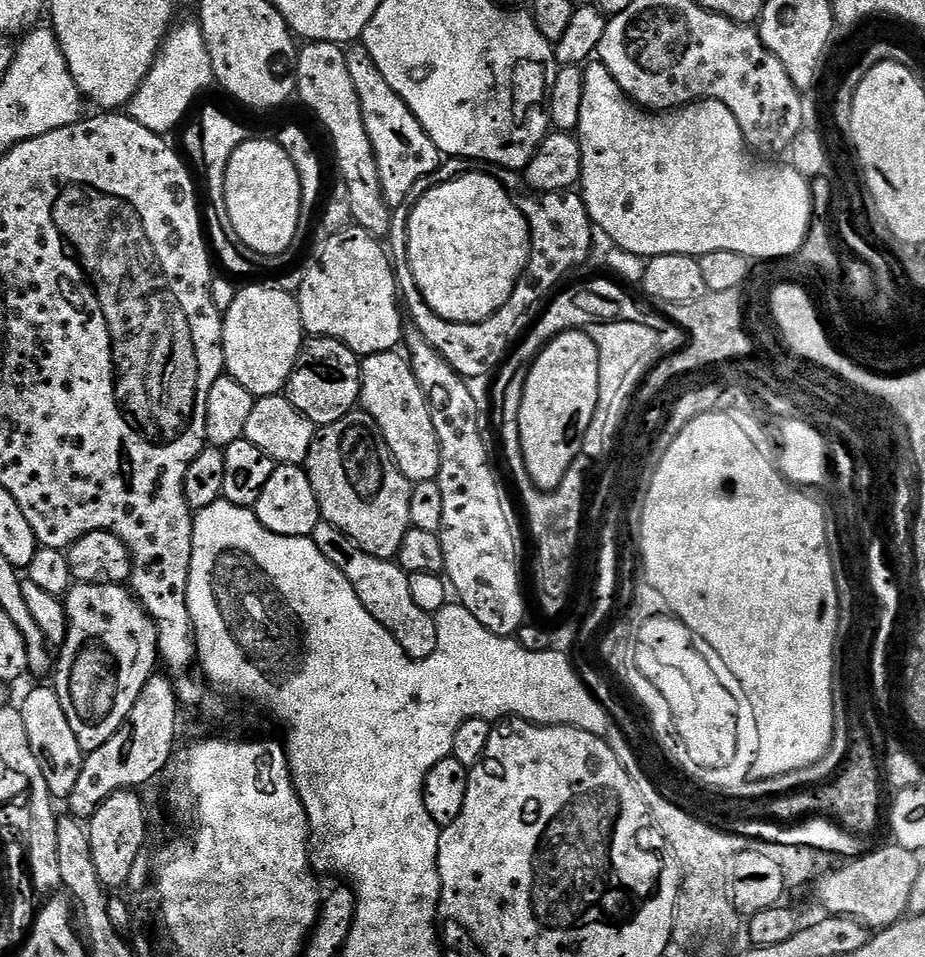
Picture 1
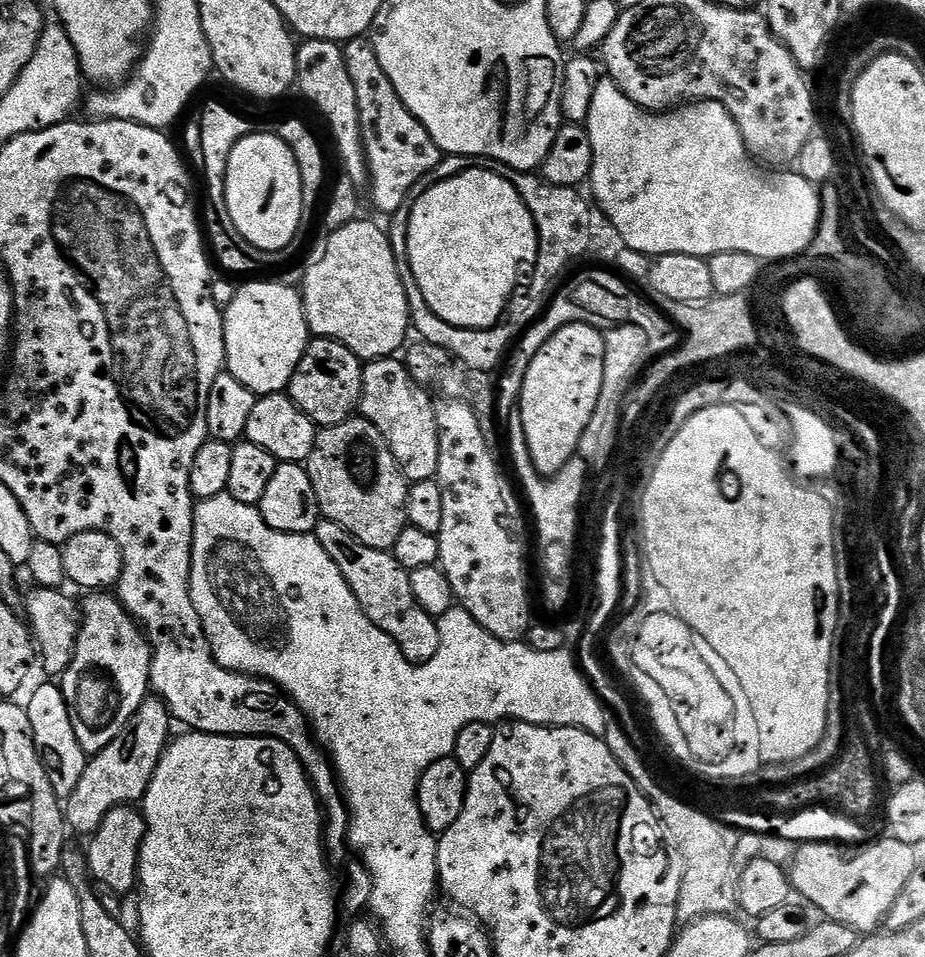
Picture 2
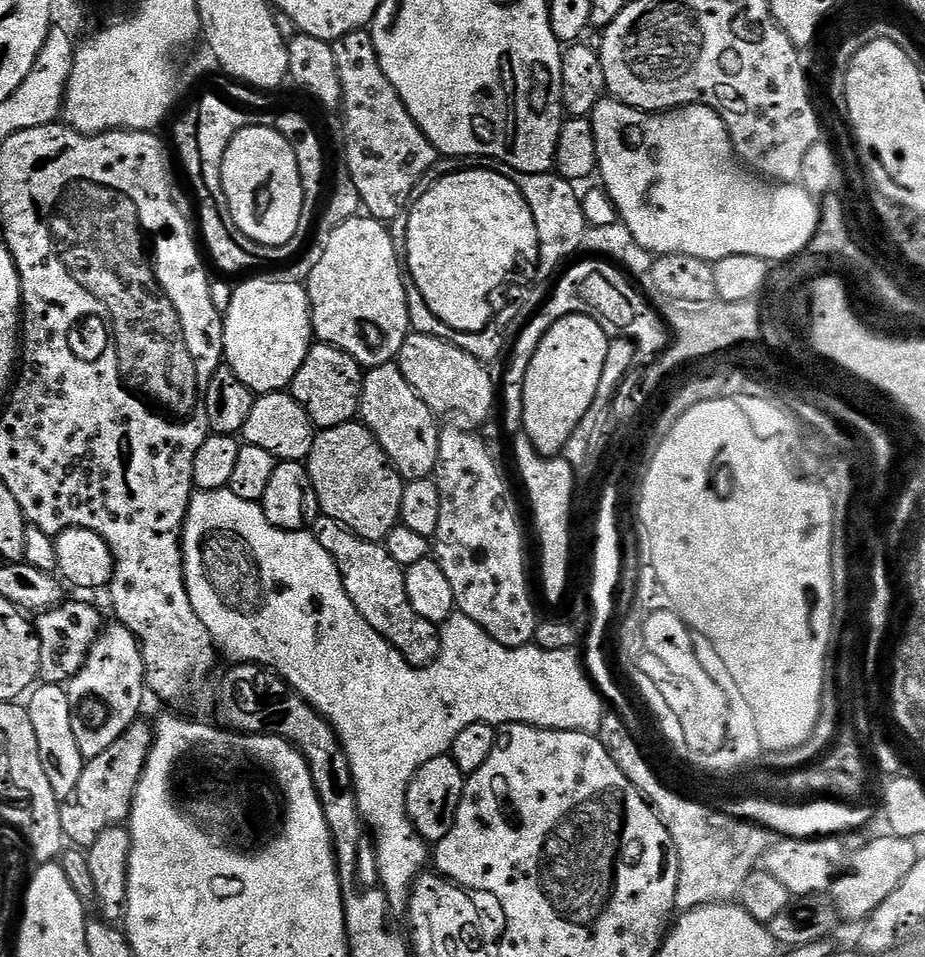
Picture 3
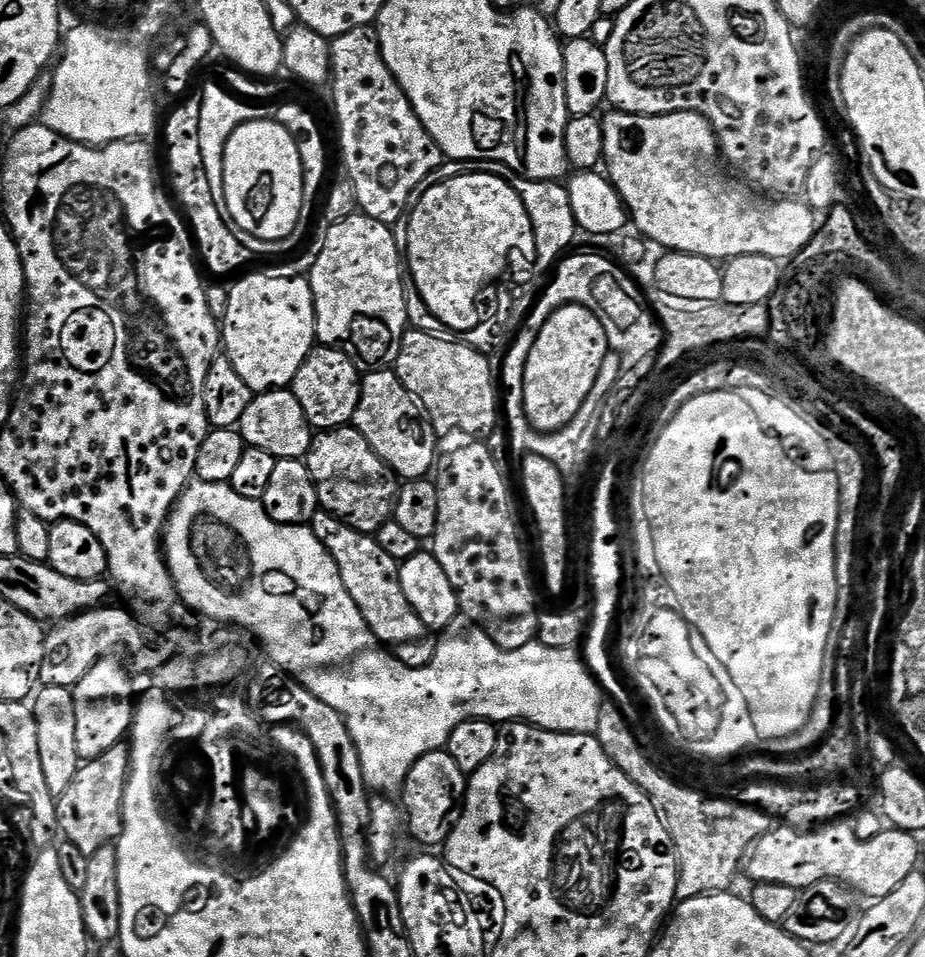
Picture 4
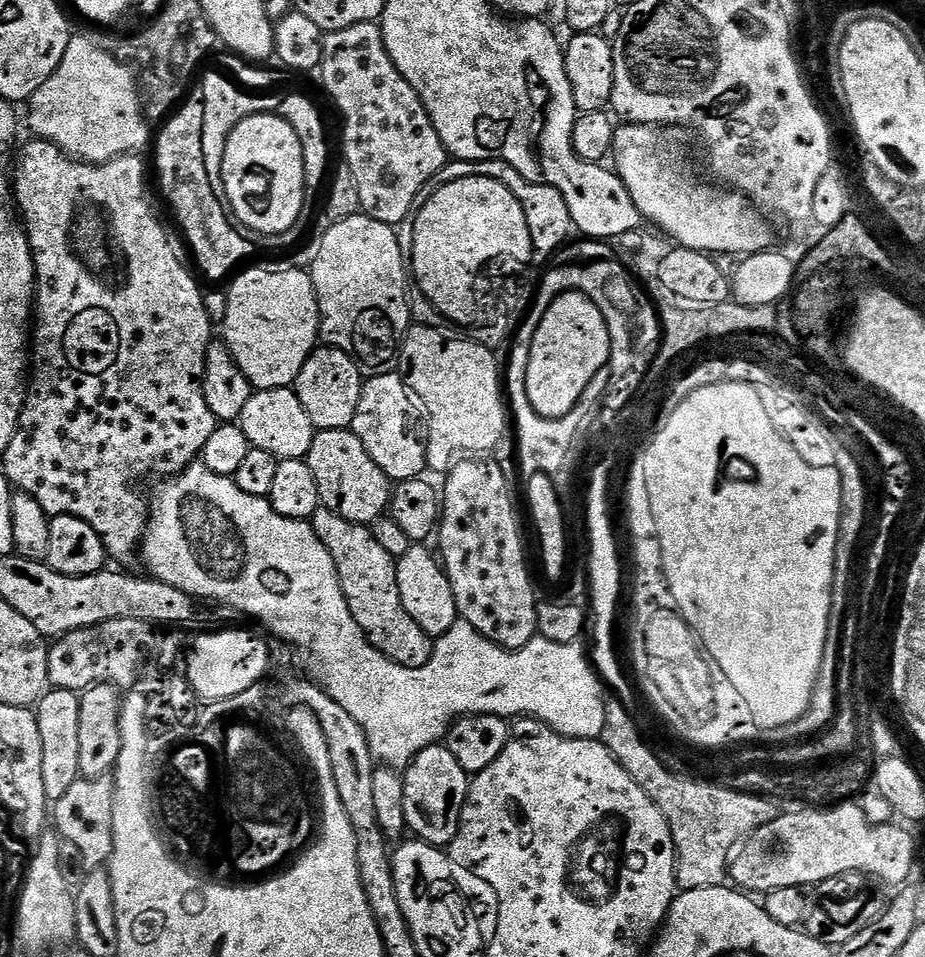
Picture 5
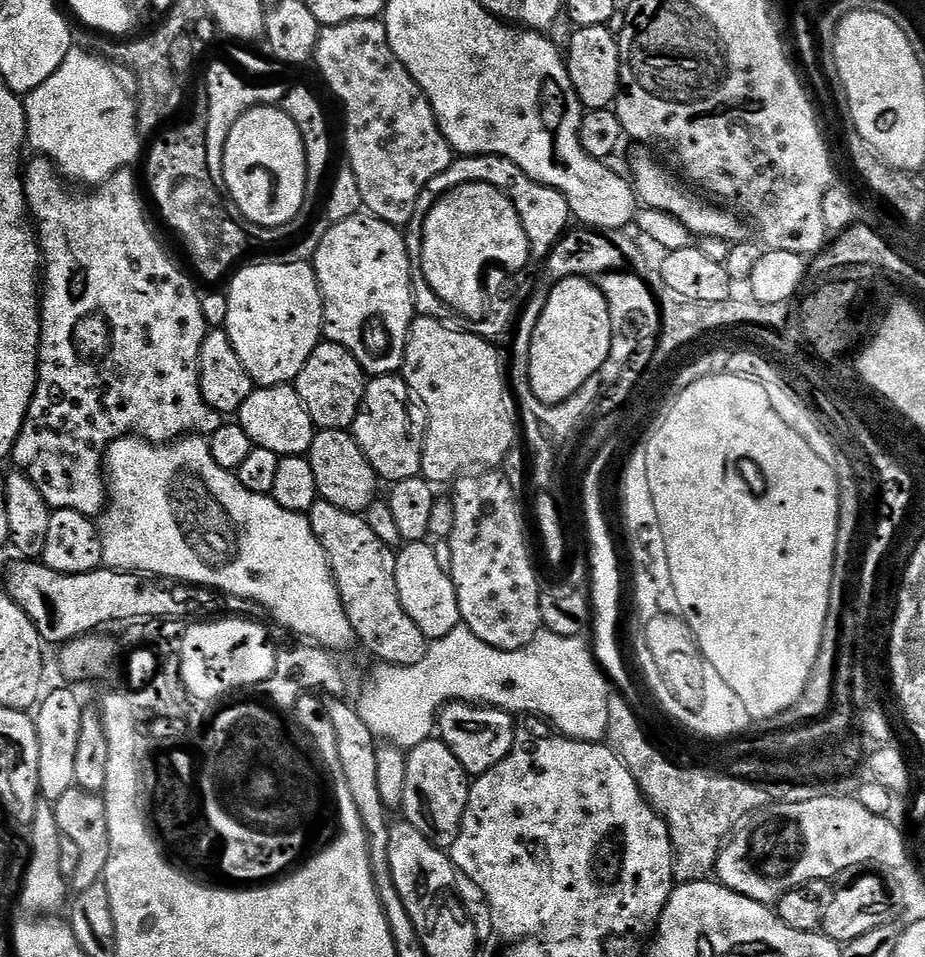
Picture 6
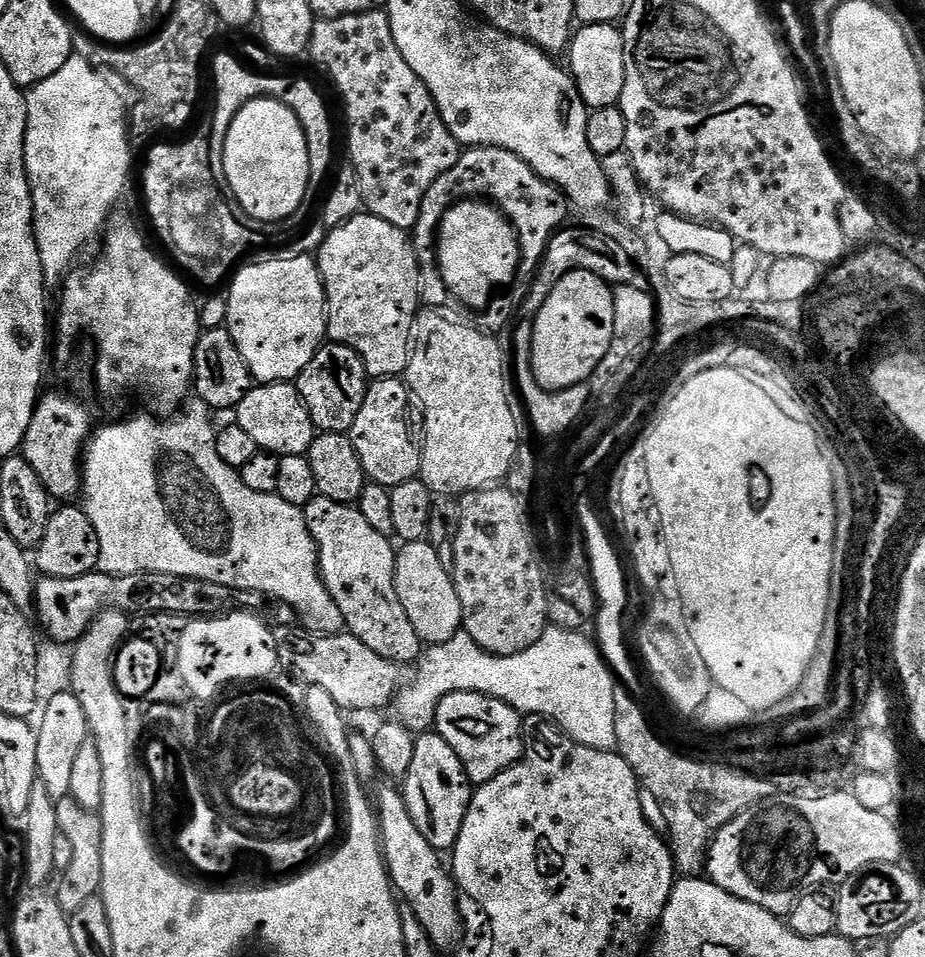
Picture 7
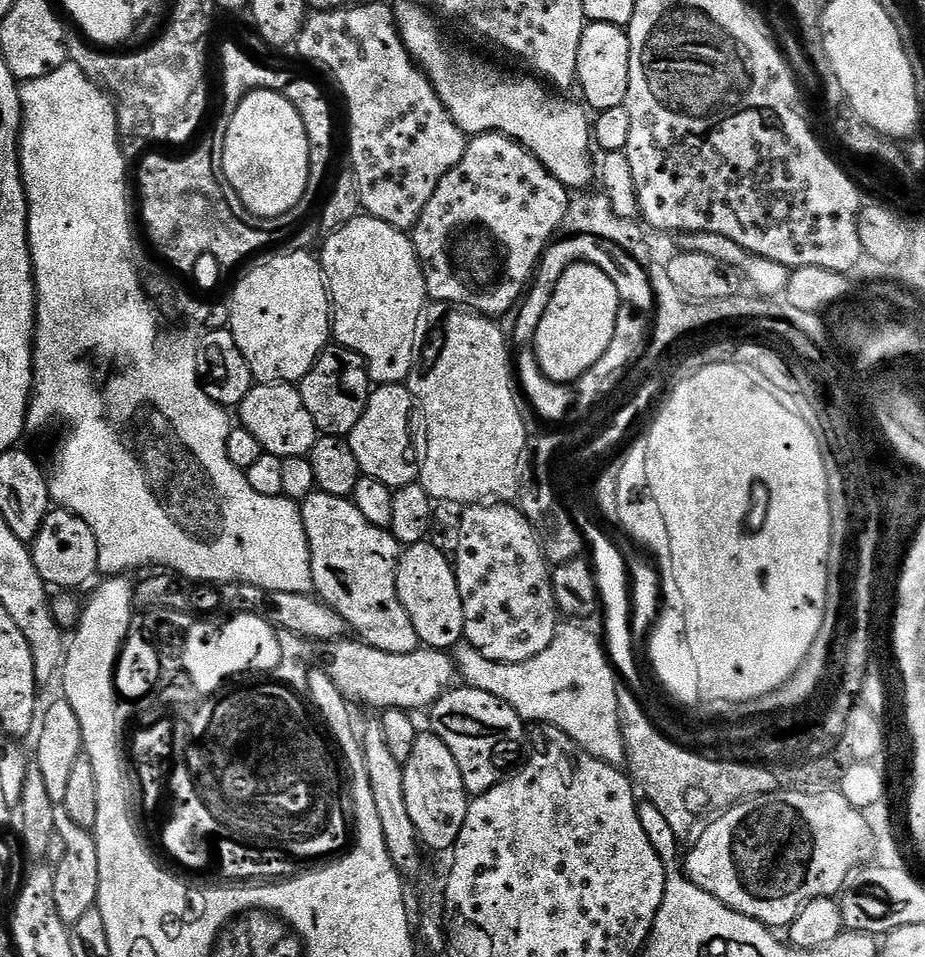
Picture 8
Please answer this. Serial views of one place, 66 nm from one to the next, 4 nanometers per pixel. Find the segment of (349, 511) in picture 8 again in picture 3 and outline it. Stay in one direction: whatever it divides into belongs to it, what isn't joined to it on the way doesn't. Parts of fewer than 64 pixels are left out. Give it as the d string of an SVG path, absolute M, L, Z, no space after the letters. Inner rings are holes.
M323 514L317 516L310 529L312 537L334 558L338 566L338 574L346 586L346 594L350 594L350 602L370 622L374 630L382 638L386 638L402 654L406 663L414 668L427 668L433 664L440 653L440 634L437 625L426 622L414 606L410 606L410 594L406 594L405 569L390 558L383 543L375 540L363 540L348 528L344 528L334 518Z

